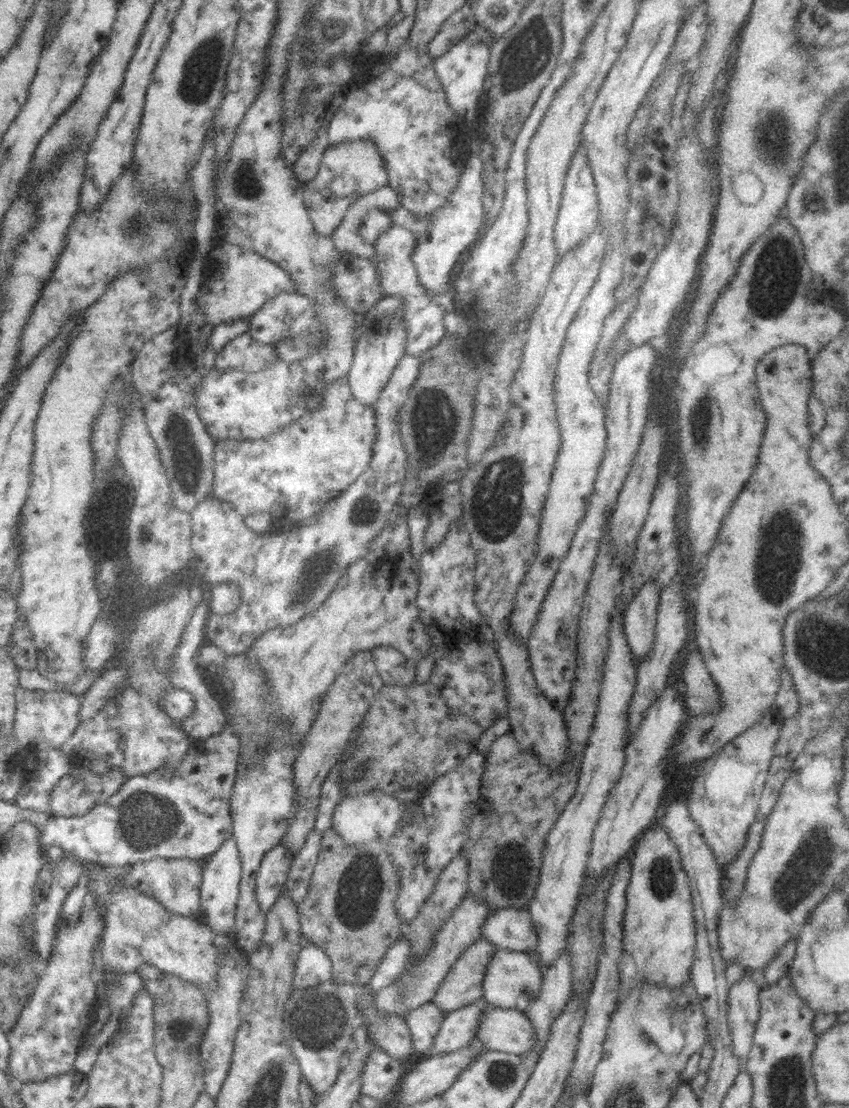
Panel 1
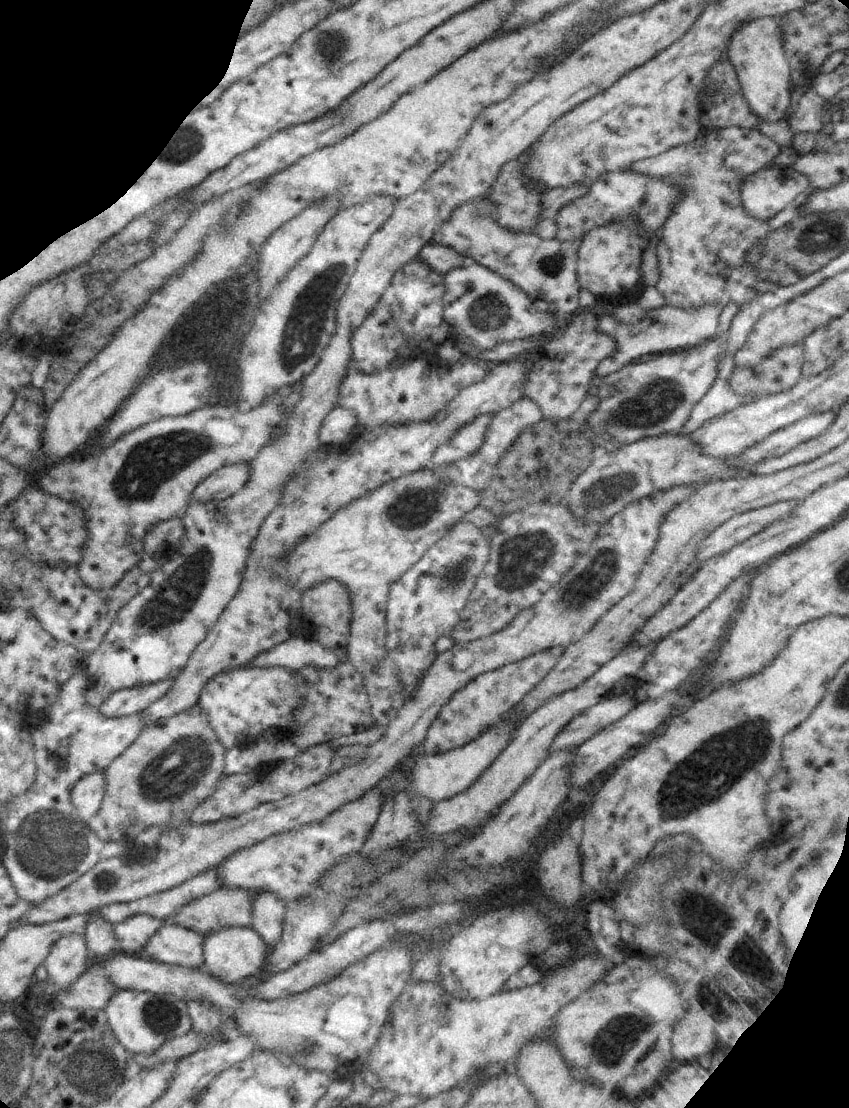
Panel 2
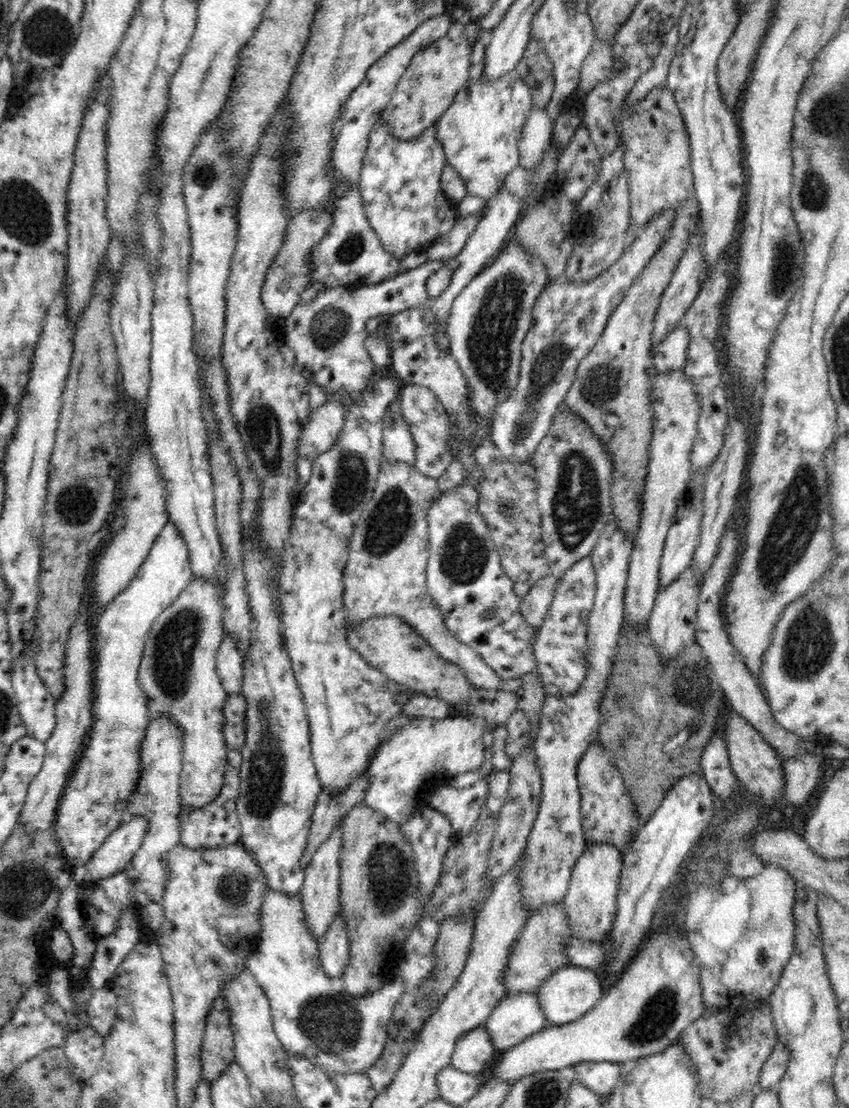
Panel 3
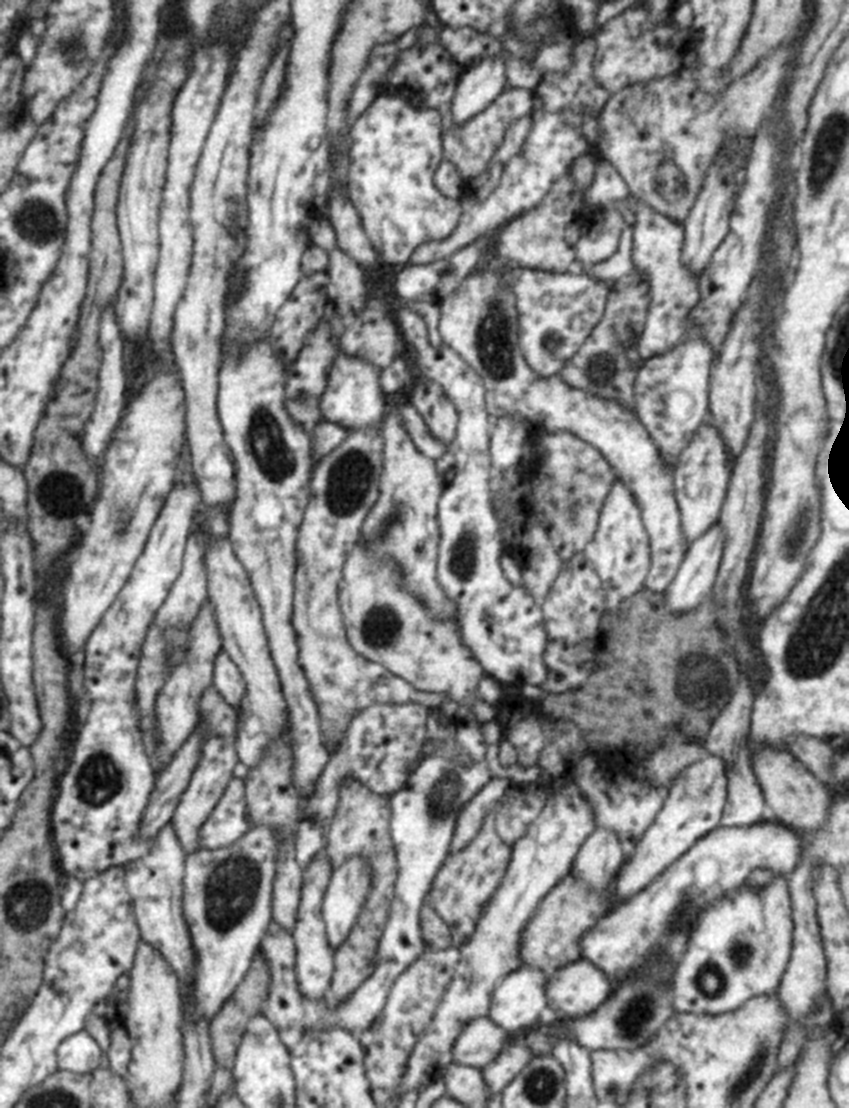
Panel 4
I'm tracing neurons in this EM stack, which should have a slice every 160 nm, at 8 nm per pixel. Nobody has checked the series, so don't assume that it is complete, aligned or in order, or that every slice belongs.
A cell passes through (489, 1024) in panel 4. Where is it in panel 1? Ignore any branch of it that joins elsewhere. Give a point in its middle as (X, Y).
(424, 1022)

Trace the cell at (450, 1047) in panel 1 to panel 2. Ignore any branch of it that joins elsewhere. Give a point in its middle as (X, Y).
(172, 945)

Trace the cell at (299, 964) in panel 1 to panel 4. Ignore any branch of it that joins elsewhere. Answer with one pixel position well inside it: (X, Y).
(348, 890)

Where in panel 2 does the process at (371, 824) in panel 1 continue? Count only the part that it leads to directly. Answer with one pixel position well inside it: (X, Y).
(243, 705)

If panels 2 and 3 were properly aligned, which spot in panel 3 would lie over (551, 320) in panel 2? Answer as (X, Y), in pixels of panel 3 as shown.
(379, 295)

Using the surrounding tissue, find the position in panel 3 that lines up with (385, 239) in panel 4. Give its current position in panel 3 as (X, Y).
(395, 241)

